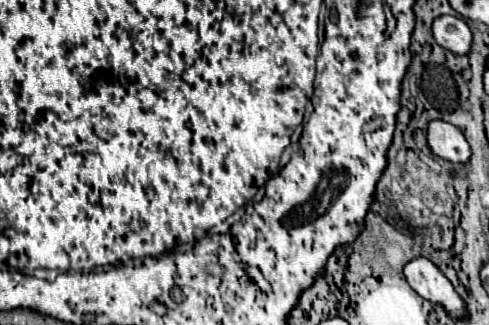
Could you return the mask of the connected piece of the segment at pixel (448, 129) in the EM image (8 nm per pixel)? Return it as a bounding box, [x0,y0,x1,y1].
[428,121,472,163]

